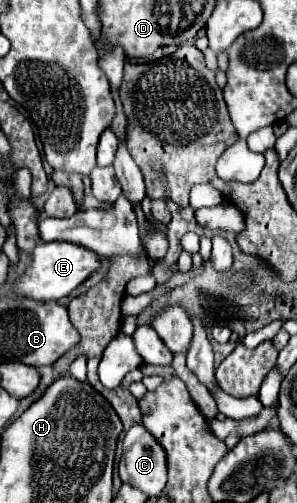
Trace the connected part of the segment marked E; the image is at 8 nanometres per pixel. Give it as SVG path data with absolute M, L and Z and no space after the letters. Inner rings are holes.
M68 241L40 243L34 249L30 269L26 271L24 277L16 281L16 291L36 301L58 301L70 295L78 285L82 285L86 279L90 279L98 271L100 271L100 257L86 247L72 245Z

